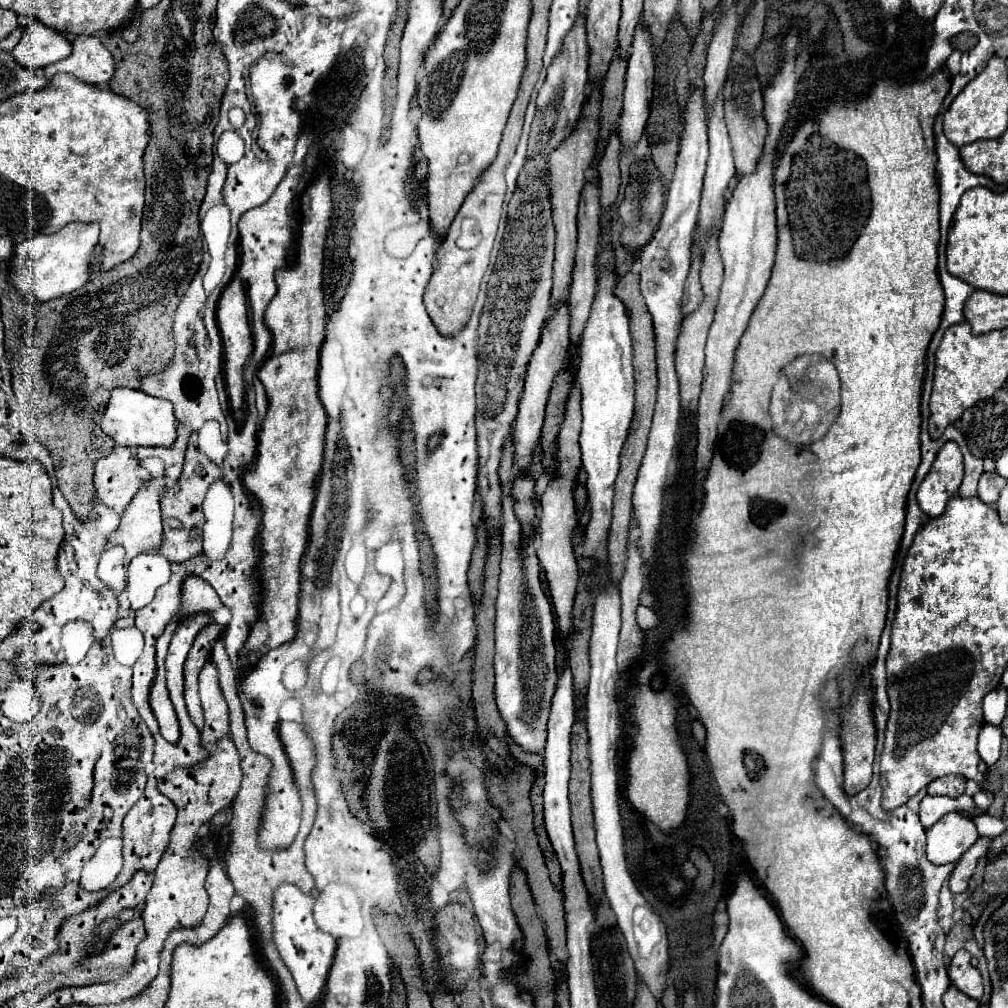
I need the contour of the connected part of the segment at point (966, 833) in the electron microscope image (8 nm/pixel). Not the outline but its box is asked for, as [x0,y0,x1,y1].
[926,813,980,865]

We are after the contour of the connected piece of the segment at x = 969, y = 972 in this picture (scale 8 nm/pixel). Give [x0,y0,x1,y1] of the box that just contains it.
[948,949,984,999]

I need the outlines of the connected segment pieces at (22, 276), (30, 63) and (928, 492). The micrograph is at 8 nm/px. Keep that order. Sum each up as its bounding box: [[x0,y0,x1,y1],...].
[[8,223,98,303],[12,21,70,69],[916,441,964,517]]

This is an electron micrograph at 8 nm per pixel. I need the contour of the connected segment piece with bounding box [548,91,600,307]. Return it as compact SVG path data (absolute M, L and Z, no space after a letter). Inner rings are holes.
M594 91L590 99L584 103L582 117L570 135L556 151L548 157L548 173L550 173L550 197L552 197L552 211L554 211L554 225L556 225L556 261L554 261L554 289L552 289L552 307L560 303L568 295L572 283L572 267L574 267L574 253L576 253L576 213L580 191L586 183L586 171L594 159L596 139L598 139L598 111L600 111L600 93Z

